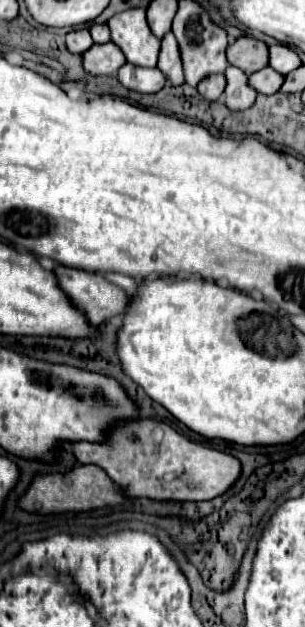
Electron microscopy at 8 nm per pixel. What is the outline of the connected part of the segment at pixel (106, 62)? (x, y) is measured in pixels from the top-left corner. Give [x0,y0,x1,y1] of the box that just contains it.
[83,42,127,76]

